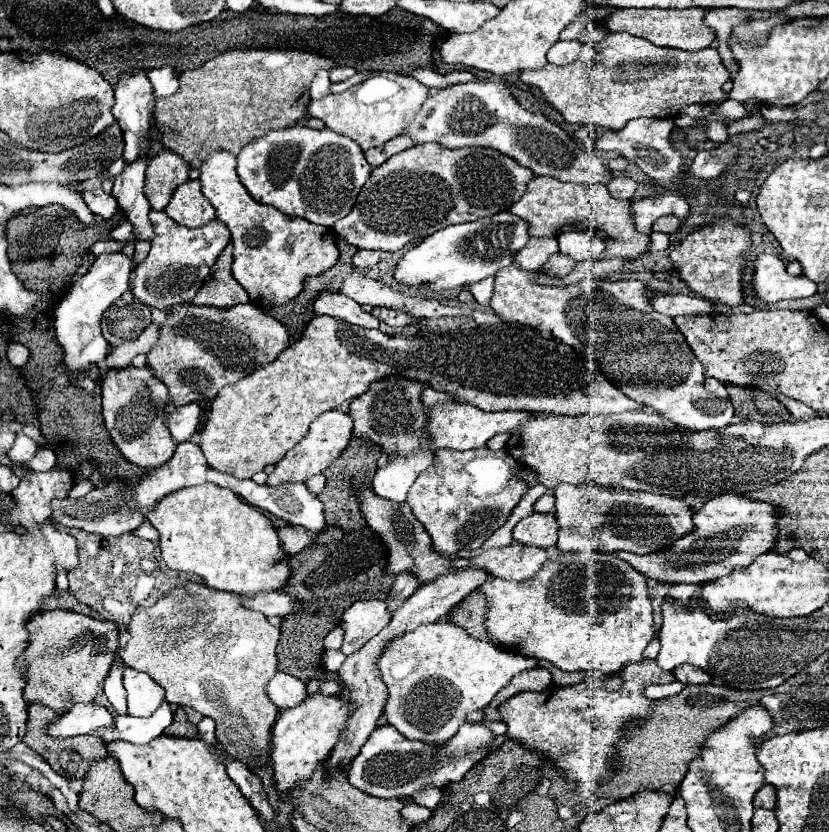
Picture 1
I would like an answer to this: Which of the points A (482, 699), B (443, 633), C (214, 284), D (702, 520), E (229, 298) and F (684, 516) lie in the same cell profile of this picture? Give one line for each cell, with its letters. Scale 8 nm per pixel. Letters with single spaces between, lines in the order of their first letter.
A B
C E
D
F

